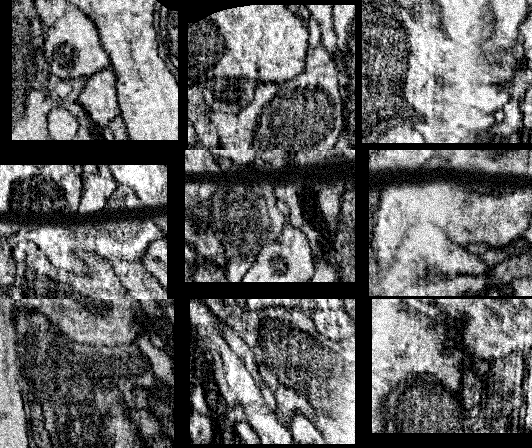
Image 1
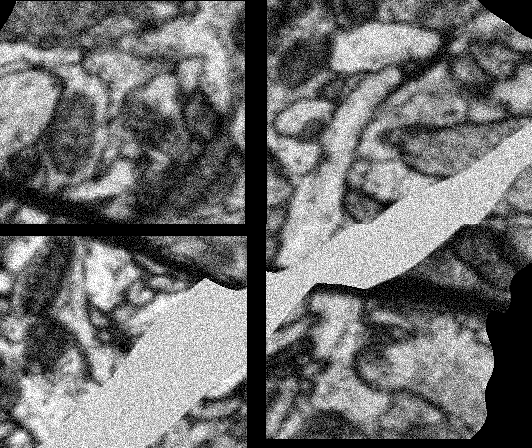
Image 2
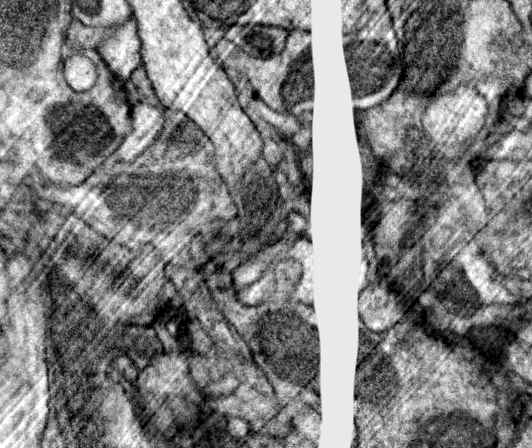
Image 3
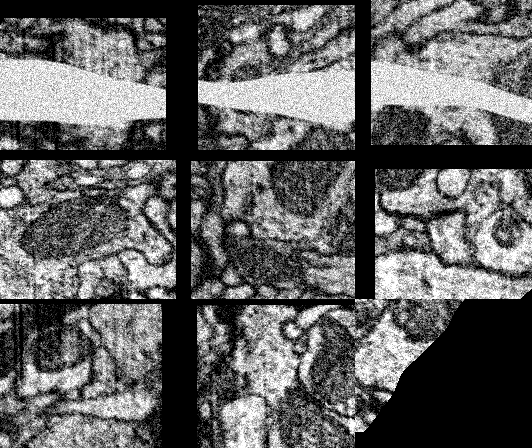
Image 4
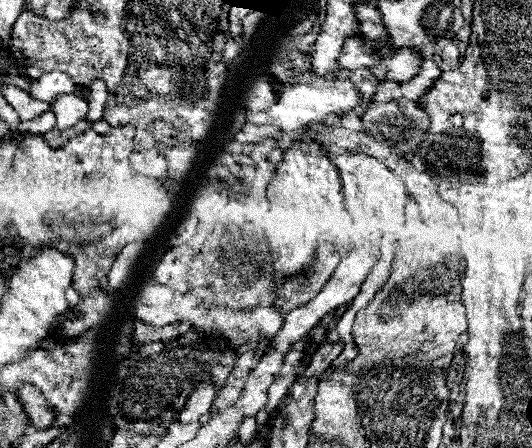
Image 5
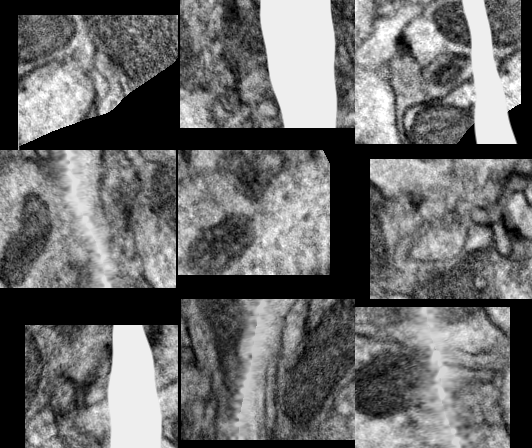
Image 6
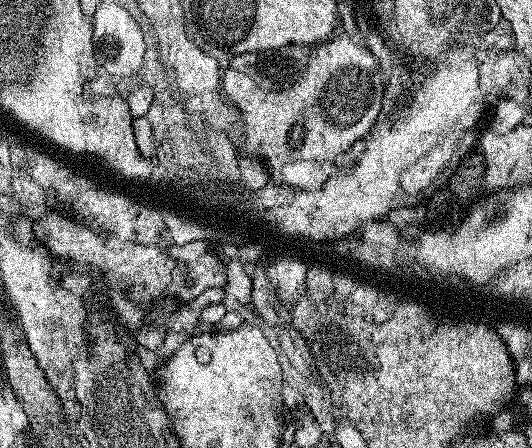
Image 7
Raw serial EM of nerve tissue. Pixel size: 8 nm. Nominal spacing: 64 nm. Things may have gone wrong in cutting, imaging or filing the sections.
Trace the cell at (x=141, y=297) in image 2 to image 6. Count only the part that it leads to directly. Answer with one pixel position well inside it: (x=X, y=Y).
(x=124, y=248)

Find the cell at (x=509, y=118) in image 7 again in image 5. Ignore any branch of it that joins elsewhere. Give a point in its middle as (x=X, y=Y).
(x=54, y=83)

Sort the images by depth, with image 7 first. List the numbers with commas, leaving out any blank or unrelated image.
7, 4, 3, 1, 6, 5, 2

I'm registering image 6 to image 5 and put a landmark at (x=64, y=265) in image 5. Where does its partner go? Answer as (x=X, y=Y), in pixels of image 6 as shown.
(x=205, y=205)

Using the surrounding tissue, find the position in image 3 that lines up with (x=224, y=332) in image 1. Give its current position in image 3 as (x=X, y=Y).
(x=219, y=325)

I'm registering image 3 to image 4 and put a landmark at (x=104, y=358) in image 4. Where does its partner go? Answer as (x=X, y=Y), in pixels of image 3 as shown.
(x=442, y=251)

